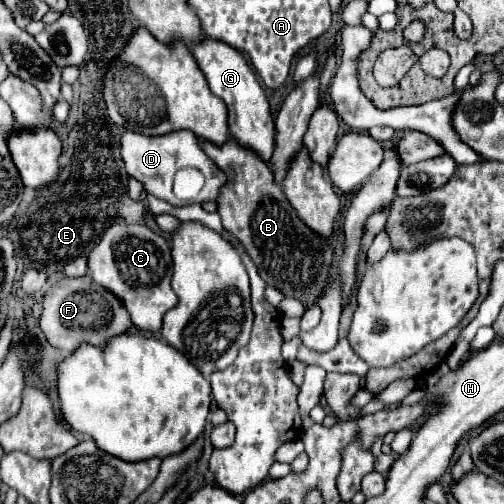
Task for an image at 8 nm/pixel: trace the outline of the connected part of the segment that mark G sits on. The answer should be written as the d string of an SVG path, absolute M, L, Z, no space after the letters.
M204 36L196 44L192 44L190 52L194 54L202 74L206 76L212 94L218 96L228 108L230 136L236 138L244 148L254 150L258 156L262 156L262 160L268 162L272 156L272 150L274 150L274 134L276 134L274 132L274 120L270 116L266 94L260 88L256 74L248 66L242 52L238 52L230 44L214 40L210 36Z

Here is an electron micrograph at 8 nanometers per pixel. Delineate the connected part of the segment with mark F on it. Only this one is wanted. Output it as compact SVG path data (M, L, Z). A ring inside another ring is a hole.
M90 276L82 278L62 278L56 282L44 296L42 314L40 314L40 330L46 334L48 342L54 348L70 354L80 342L90 342L94 346L104 346L110 336L118 336L132 328L126 308L122 308L120 300L94 284Z

